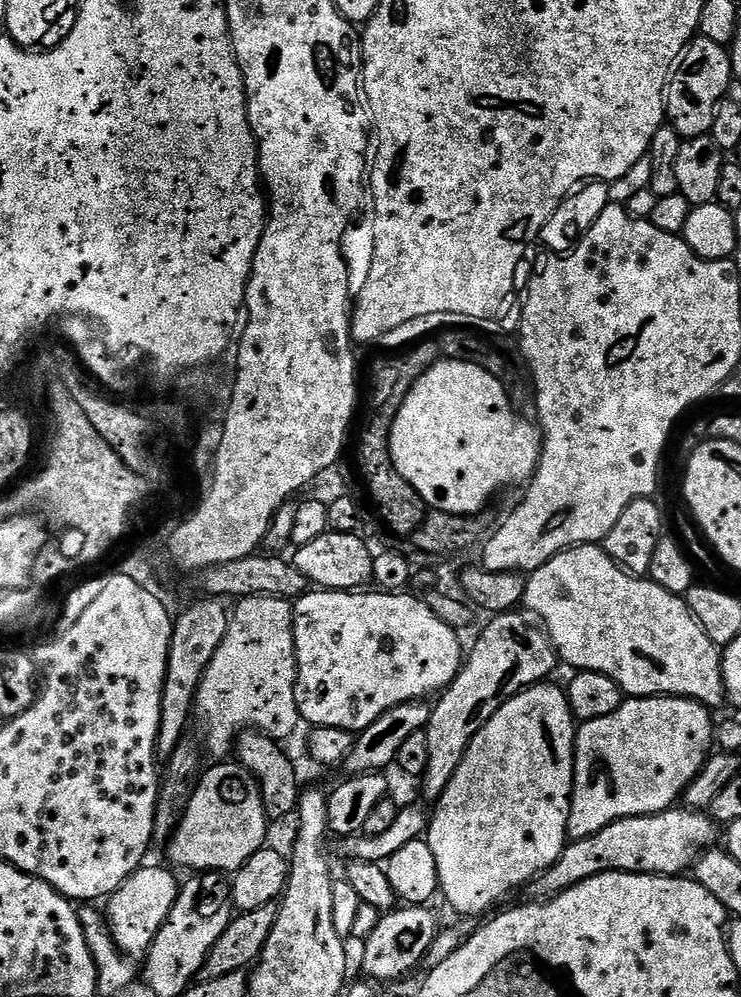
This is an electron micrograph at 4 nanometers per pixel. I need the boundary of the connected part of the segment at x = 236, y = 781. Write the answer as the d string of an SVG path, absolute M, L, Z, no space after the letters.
M216 762L212 769L199 777L192 789L190 806L176 828L166 849L166 856L177 869L192 868L193 873L235 872L250 859L268 840L270 817L264 809L260 785L243 764Z

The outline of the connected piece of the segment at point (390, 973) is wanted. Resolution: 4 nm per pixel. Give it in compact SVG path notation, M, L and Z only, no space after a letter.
M400 906L381 915L384 917L373 926L364 944L364 957L360 960L369 981L400 980L407 972L421 967L438 931L436 916L430 909L428 906Z

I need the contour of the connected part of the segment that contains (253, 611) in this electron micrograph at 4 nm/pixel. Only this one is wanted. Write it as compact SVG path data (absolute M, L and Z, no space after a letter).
M254 596L251 598L244 598L239 601L240 604L237 606L237 608L234 608L234 611L231 613L230 616L230 623L228 626L228 629L226 630L226 638L222 638L222 646L218 646L218 654L214 654L214 658L210 661L210 663L206 666L206 672L204 674L204 677L202 678L202 682L200 683L200 689L198 690L196 694L196 704L194 707L195 715L199 718L202 723L204 723L204 744L203 747L206 749L208 747L208 752L212 756L212 758L224 758L227 756L224 756L227 754L227 752L231 753L233 751L234 745L238 739L238 730L255 730L257 732L263 732L265 736L272 737L273 740L277 742L284 742L284 739L287 738L287 736L292 736L296 732L296 727L300 726L302 724L301 718L300 718L300 711L298 710L298 702L296 701L296 647L294 646L294 630L292 629L292 604L289 603L289 601L286 600L277 600L275 598L269 598L267 596Z

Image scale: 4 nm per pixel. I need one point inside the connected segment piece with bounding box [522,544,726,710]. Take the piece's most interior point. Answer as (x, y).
(601, 619)

